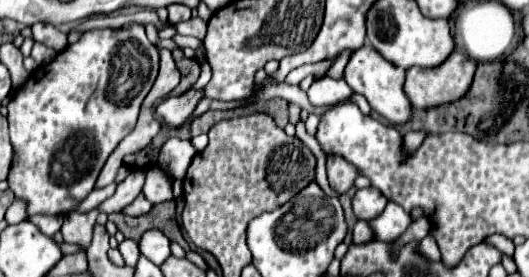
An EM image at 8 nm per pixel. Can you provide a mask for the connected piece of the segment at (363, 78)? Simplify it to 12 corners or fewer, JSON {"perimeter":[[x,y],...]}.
{"perimeter":[[370,44],[354,50],[344,82],[392,124],[410,120],[404,70]]}

